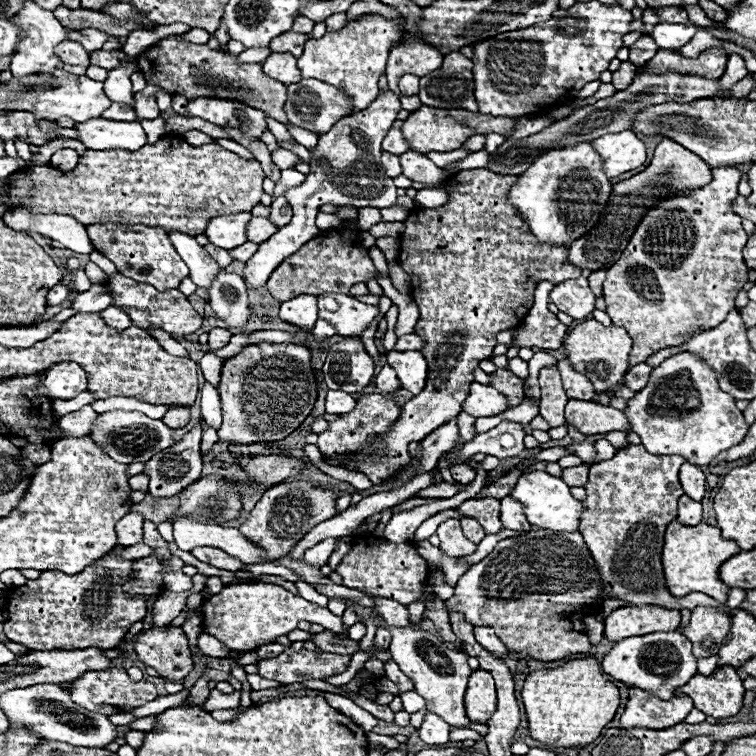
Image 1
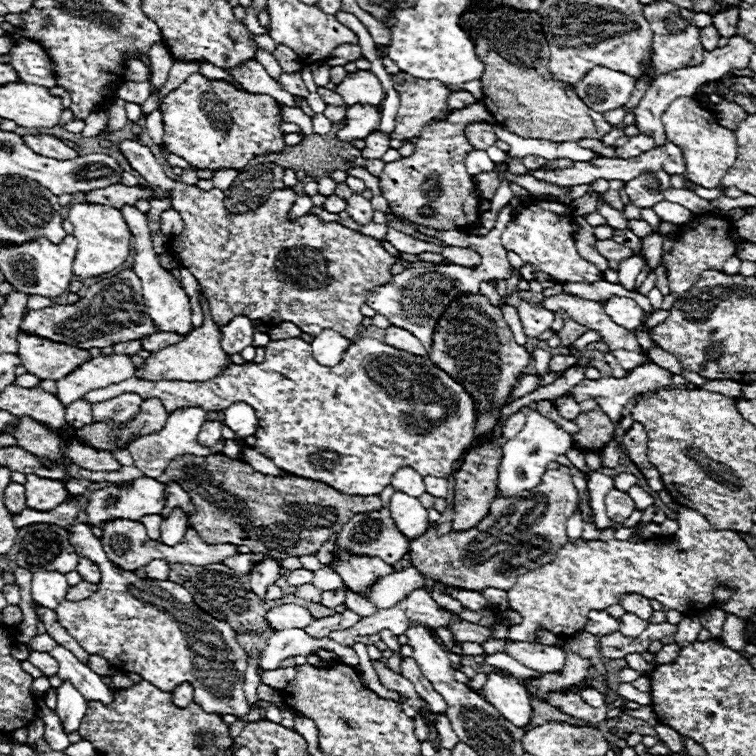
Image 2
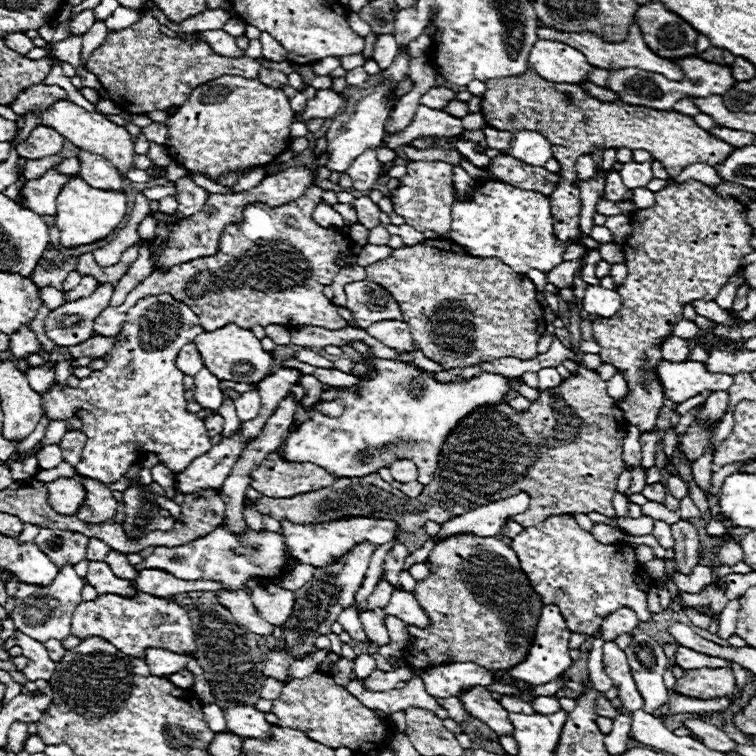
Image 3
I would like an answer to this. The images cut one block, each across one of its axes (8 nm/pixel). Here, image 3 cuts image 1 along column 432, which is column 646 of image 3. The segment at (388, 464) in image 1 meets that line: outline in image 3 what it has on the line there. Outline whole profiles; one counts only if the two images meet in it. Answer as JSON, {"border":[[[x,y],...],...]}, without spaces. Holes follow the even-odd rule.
{"border":[[[686,180],[682,184],[668,184],[656,192],[656,202],[650,208],[636,210],[630,214],[632,236],[626,240],[624,264],[628,268],[628,278],[620,286],[622,310],[614,318],[596,318],[594,340],[602,346],[600,358],[616,366],[630,386],[630,396],[620,404],[628,424],[638,426],[638,430],[654,430],[660,408],[664,406],[664,388],[656,376],[656,368],[662,362],[662,342],[672,336],[672,326],[682,318],[682,308],[694,300],[714,300],[720,288],[736,274],[742,264],[740,260],[752,252],[750,238],[754,228],[748,224],[748,210],[736,198],[722,198],[710,186],[698,180]]]}

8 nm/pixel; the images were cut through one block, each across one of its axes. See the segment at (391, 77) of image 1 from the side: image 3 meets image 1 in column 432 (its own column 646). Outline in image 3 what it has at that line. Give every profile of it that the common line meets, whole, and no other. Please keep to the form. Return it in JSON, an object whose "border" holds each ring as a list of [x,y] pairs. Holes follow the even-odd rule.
{"border":[[[538,22],[538,32],[536,34],[538,34],[538,38],[550,38],[550,40],[558,40],[558,42],[566,42],[568,46],[574,46],[578,52],[586,54],[586,60],[592,66],[598,66],[598,68],[604,68],[604,70],[620,70],[620,68],[636,66],[640,70],[650,70],[650,72],[666,74],[666,78],[682,78],[682,72],[670,60],[656,56],[644,44],[644,38],[642,38],[642,32],[640,32],[638,24],[632,24],[628,28],[628,36],[622,42],[606,42],[600,34],[594,34],[594,32],[572,32],[572,34],[566,34],[566,32],[558,32],[558,30],[550,28],[550,26],[544,26],[542,22]]]}

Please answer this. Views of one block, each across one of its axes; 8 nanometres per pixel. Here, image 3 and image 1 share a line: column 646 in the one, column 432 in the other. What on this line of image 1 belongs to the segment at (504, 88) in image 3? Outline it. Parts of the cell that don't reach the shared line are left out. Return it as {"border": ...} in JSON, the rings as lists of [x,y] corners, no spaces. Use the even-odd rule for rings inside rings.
{"border":[[[422,106],[416,112],[412,112],[402,126],[402,134],[410,148],[420,154],[428,152],[452,152],[460,148],[470,136],[474,134],[488,134],[488,132],[498,132],[504,136],[510,136],[516,128],[518,118],[488,118],[488,114],[478,114],[470,110],[442,110],[442,108],[430,108]]]}

